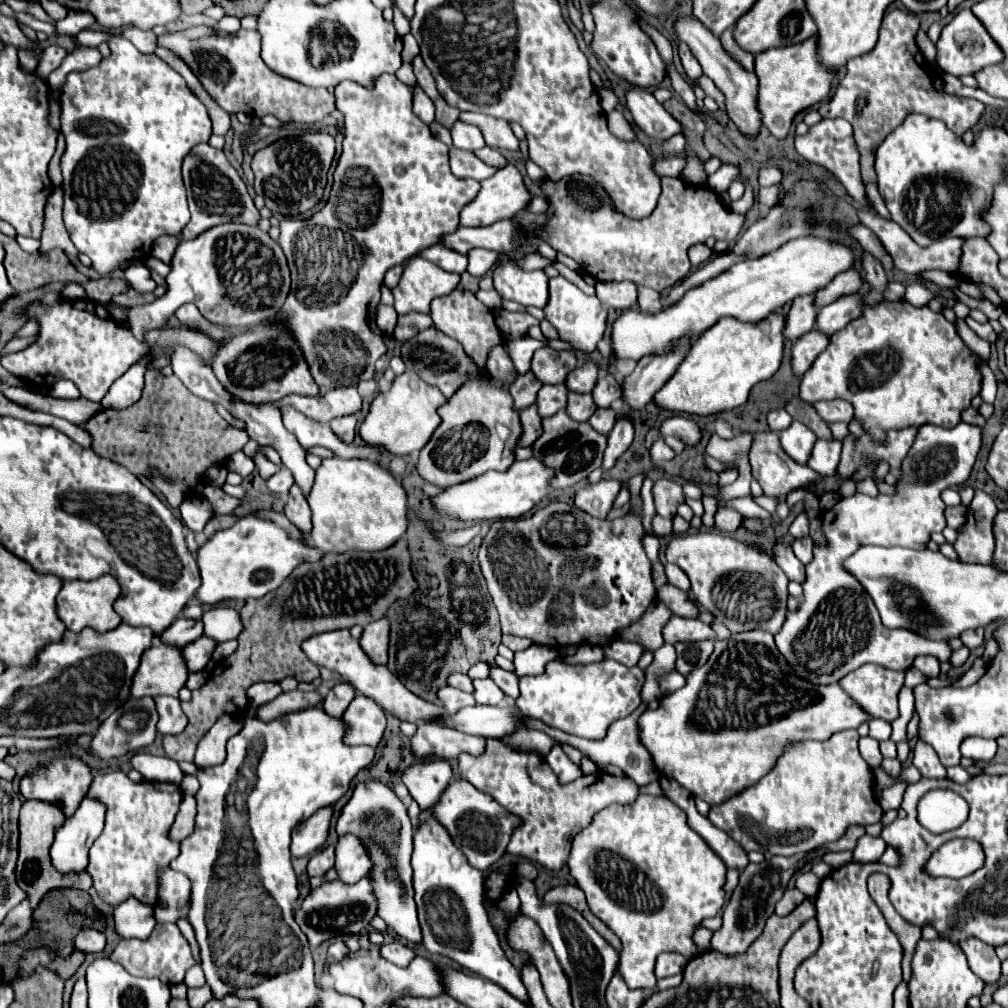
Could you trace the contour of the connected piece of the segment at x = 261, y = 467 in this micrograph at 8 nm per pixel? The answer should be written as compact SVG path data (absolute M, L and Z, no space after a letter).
M256 457L254 463L256 463L256 469L258 469L258 473L260 473L262 479L268 479L268 477L272 477L274 473L278 473L278 469L282 469L282 465L274 465L274 463L270 463L270 461L264 459L264 457Z

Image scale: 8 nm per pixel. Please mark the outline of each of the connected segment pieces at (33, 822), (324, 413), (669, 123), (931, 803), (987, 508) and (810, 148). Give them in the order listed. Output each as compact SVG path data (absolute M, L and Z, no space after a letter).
M24 801L20 809L20 839L18 839L18 863L16 863L16 883L26 891L26 899L36 907L38 901L56 887L74 887L74 889L90 889L92 879L86 871L62 875L50 865L48 849L52 845L56 829L66 821L62 811L56 805L44 801Z
M340 387L340 389L332 389L318 397L290 395L274 403L274 407L282 407L282 405L294 405L306 417L320 421L320 423L330 423L336 417L358 413L362 407L362 397L358 395L356 387Z
M632 87L626 91L626 105L636 121L636 125L654 139L670 139L680 133L680 123L654 99L648 89Z
M928 791L918 803L918 823L932 833L960 827L968 819L968 803L954 791Z
M976 491L966 523L954 541L954 549L962 563L986 563L992 565L992 549L994 549L994 535L992 535L992 519L998 513L992 497L988 493Z
M822 119L818 125L810 127L808 135L796 137L796 151L804 159L814 161L814 163L822 165L824 169L828 169L830 173L834 173L856 203L860 203L866 209L872 209L870 201L866 199L866 189L864 189L862 177L860 177L860 153L856 149L852 125L846 119Z

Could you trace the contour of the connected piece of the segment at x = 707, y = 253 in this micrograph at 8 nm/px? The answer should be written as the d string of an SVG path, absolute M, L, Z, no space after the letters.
M698 243L698 245L694 245L690 249L688 257L690 257L692 267L700 267L700 265L704 265L712 257L712 249L708 245L704 245L704 243Z

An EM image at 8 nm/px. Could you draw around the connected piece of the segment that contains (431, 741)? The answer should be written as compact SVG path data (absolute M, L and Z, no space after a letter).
M418 725L416 735L412 737L414 753L424 757L438 757L438 759L456 759L460 753L480 755L484 753L486 739L476 735L466 735L450 727L442 725Z

